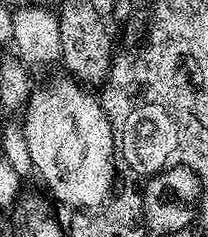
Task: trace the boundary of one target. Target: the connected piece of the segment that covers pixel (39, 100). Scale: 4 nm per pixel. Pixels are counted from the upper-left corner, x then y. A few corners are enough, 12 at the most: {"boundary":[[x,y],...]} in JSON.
{"boundary":[[64,77],[22,117],[33,170],[72,209],[113,192],[99,98]]}

